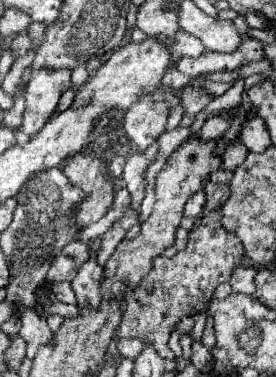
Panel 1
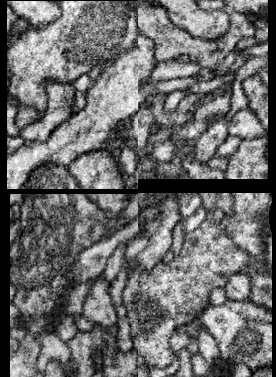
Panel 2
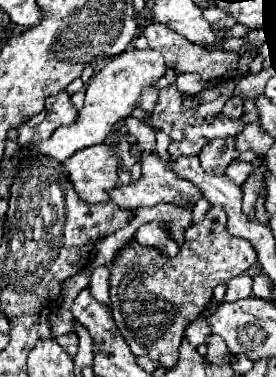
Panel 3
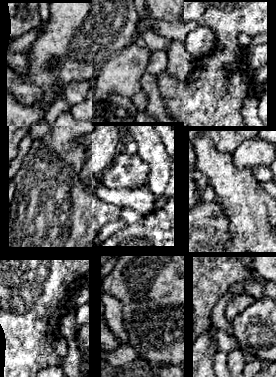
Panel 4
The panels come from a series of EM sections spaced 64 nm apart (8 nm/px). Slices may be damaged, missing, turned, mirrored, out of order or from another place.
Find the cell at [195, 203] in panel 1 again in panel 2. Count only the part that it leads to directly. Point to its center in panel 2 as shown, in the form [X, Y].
[189, 202]

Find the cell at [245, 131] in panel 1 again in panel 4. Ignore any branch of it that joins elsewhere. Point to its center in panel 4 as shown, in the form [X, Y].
[256, 151]

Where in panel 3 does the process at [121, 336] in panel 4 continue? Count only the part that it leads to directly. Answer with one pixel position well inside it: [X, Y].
[99, 288]

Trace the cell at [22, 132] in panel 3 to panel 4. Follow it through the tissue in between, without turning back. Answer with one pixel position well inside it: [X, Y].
[58, 230]

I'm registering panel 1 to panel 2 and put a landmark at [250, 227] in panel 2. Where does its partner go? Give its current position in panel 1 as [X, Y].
[254, 223]

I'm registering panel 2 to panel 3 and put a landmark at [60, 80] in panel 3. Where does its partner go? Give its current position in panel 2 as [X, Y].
[66, 81]

